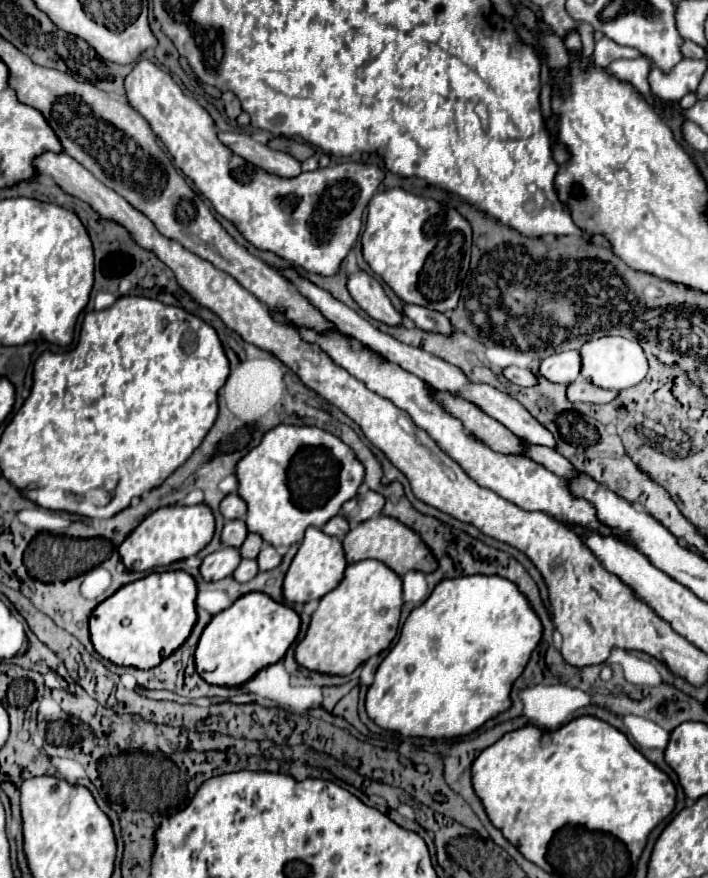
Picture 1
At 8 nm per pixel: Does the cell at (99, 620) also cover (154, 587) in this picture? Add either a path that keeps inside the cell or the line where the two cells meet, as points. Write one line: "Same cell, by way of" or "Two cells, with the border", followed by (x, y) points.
Same cell, by way of (126, 597)

